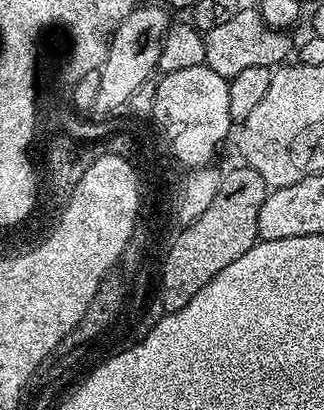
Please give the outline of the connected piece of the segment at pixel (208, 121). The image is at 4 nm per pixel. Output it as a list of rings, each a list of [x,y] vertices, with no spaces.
[[[207,65],[161,74],[152,115],[164,130],[163,138],[176,144],[179,161],[185,159],[188,165],[209,166],[215,160],[212,158],[216,155],[216,146],[227,137],[228,130],[234,127],[230,117],[228,80],[214,73],[214,69]]]

